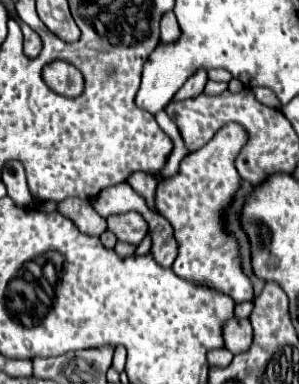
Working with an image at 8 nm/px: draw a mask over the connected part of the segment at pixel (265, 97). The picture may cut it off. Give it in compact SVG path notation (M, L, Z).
M255 87L252 89L256 99L260 101L262 104L279 109L282 107L281 103L279 102L278 98L276 95L268 88L263 88L263 87Z

